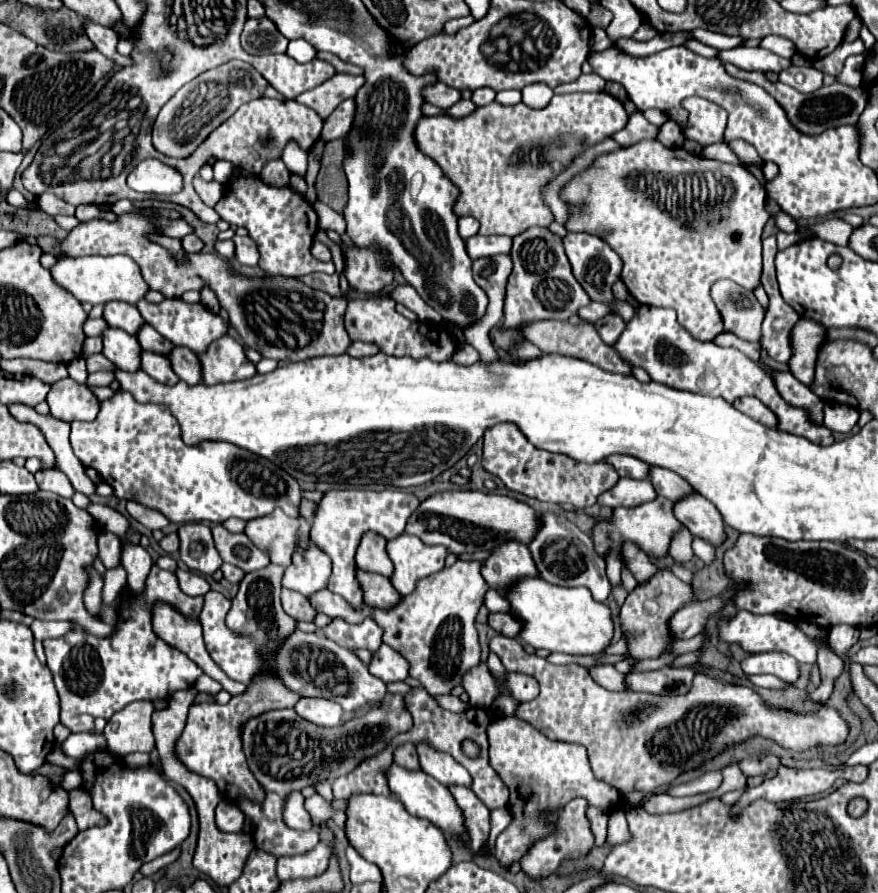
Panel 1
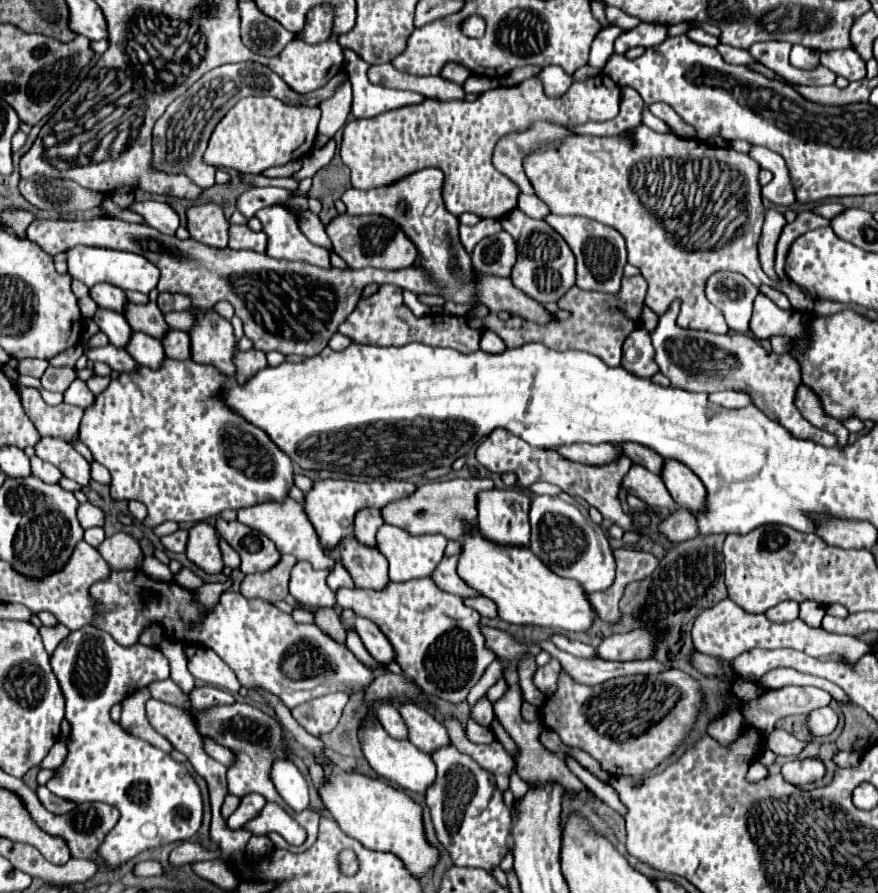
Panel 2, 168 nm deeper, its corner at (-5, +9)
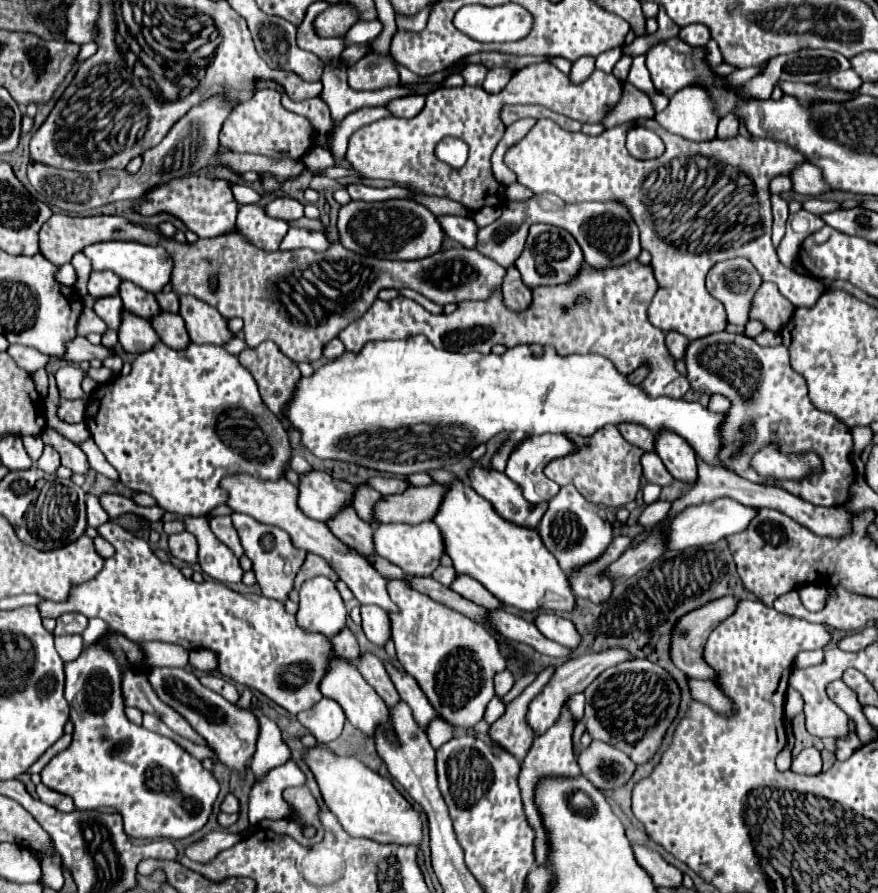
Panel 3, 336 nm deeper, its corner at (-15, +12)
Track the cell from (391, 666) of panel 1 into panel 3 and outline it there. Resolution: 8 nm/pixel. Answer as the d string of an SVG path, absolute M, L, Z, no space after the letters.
M362 606L360 614L362 628L368 640L374 642L376 646L384 646L386 640L390 638L390 620L388 616L384 616L384 610L380 610L378 606Z

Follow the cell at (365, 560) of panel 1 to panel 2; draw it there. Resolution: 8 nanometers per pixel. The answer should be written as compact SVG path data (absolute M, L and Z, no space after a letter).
M362 509L354 519L354 537L366 547L376 547L376 533L384 525L382 513L378 509Z

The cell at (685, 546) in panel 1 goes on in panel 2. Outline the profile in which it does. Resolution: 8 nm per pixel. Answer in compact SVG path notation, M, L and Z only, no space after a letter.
M632 465L630 467L628 475L622 481L622 487L630 495L636 495L638 499L646 501L648 505L654 505L654 507L660 507L660 509L668 509L670 513L676 511L676 503L670 497L662 477L650 473L642 465Z

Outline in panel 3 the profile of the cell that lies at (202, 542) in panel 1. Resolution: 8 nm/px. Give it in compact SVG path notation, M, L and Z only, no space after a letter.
M184 516L184 526L198 540L198 562L202 570L216 582L236 584L242 580L244 570L238 564L238 558L228 546L224 546L210 530L206 516Z

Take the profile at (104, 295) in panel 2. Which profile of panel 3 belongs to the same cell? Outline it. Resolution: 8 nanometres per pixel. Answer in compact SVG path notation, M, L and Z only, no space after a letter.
M94 270L88 280L88 292L94 298L112 296L112 294L116 294L118 286L120 286L120 278L116 278L116 274L112 274L112 270Z

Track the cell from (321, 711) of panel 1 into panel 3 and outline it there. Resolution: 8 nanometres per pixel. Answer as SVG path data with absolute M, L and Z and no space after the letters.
M322 698L310 710L300 712L298 720L322 744L336 740L344 728L344 722L346 722L344 710L340 710L340 706L336 702L332 702L330 698Z

